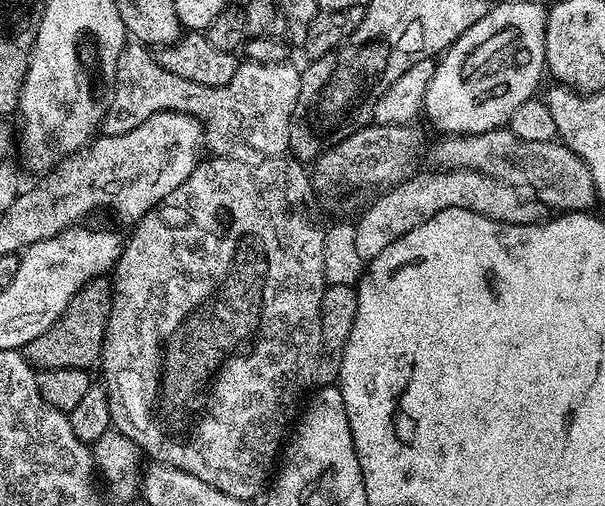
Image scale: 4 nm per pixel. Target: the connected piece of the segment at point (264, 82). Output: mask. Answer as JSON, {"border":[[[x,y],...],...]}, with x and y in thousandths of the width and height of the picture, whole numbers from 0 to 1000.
{"border":[[[228,83],[212,85],[197,103],[187,123],[190,134],[190,184],[183,190],[183,208],[177,213],[177,231],[169,231],[167,253],[175,267],[192,269],[220,257],[220,249],[233,249],[240,233],[261,221],[304,221],[322,231],[339,255],[339,292],[357,308],[380,308],[390,296],[402,304],[420,304],[423,310],[464,308],[478,294],[478,241],[484,225],[484,209],[494,184],[496,136],[481,126],[426,126],[415,119],[397,125],[385,154],[372,170],[347,174],[326,162],[312,162],[306,154],[293,154],[293,146],[279,146],[263,126],[255,109],[250,111],[241,93]]]}

